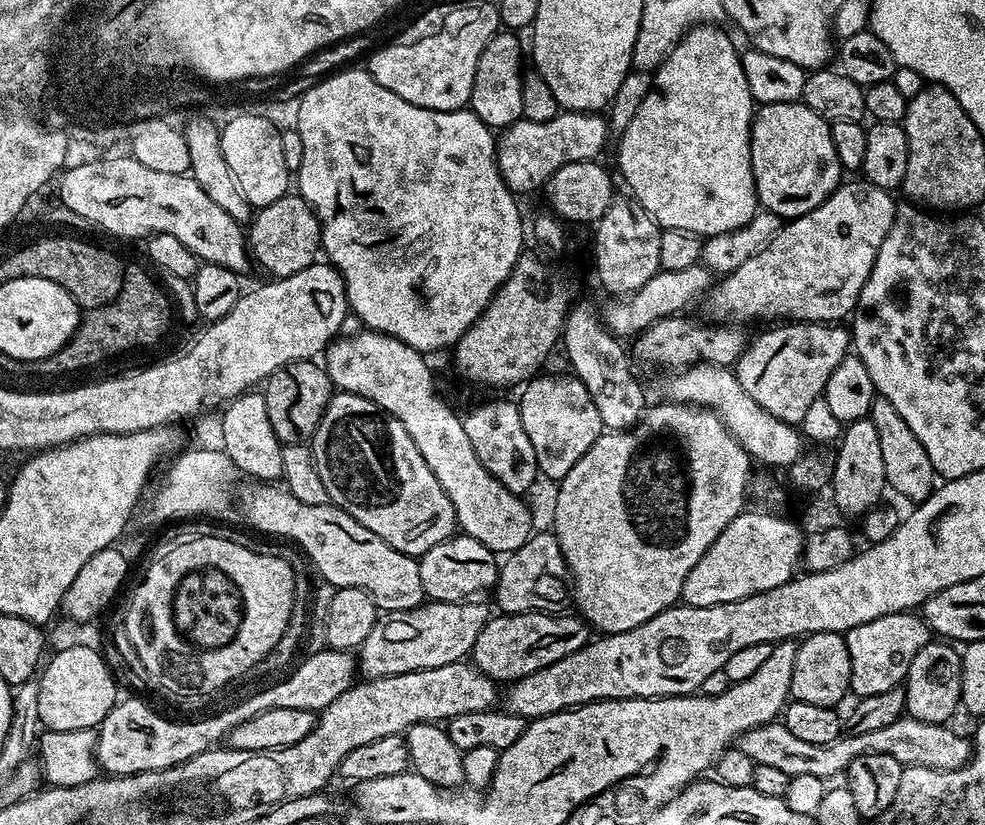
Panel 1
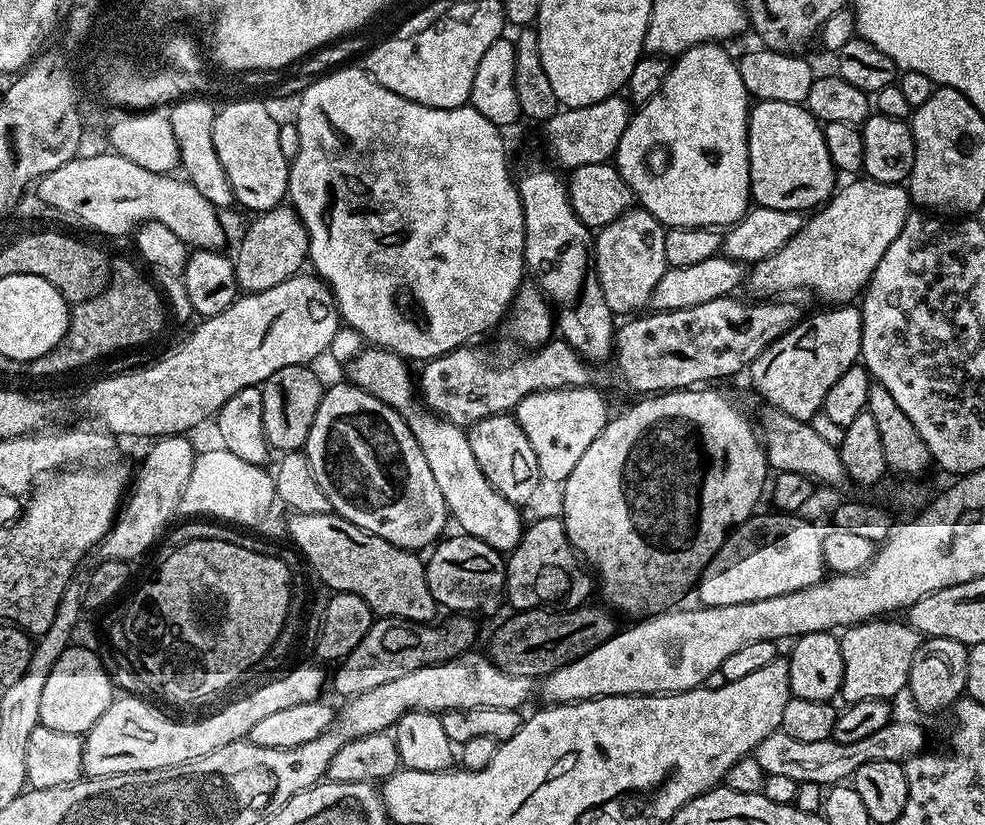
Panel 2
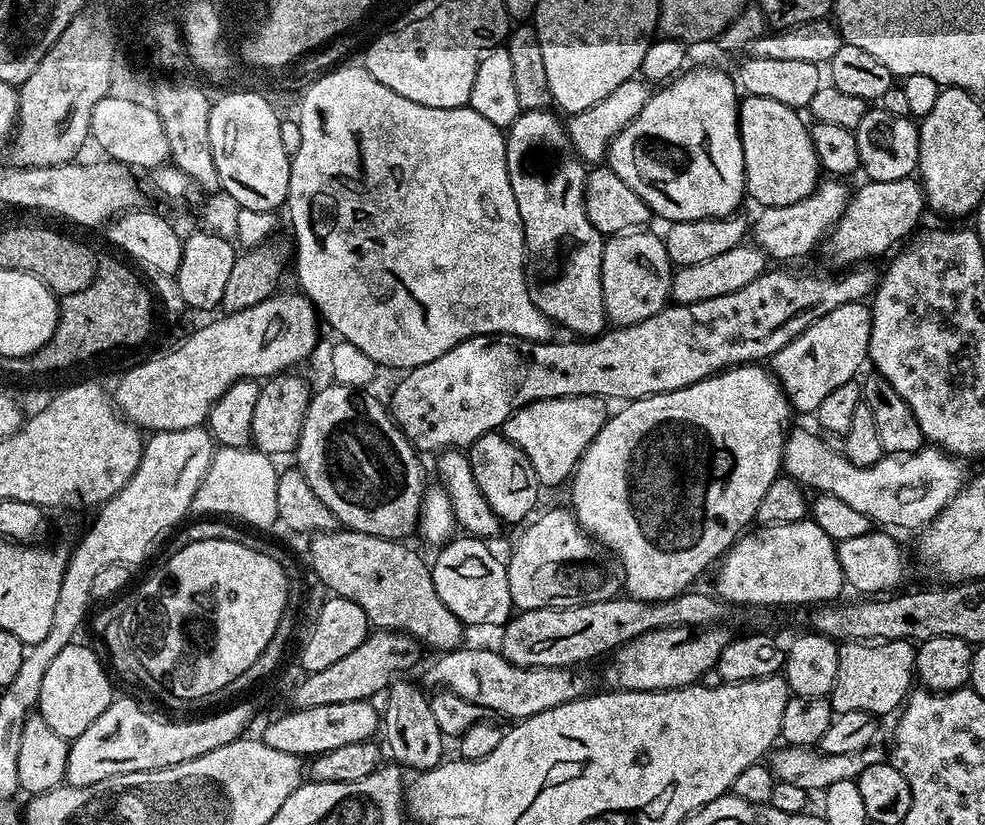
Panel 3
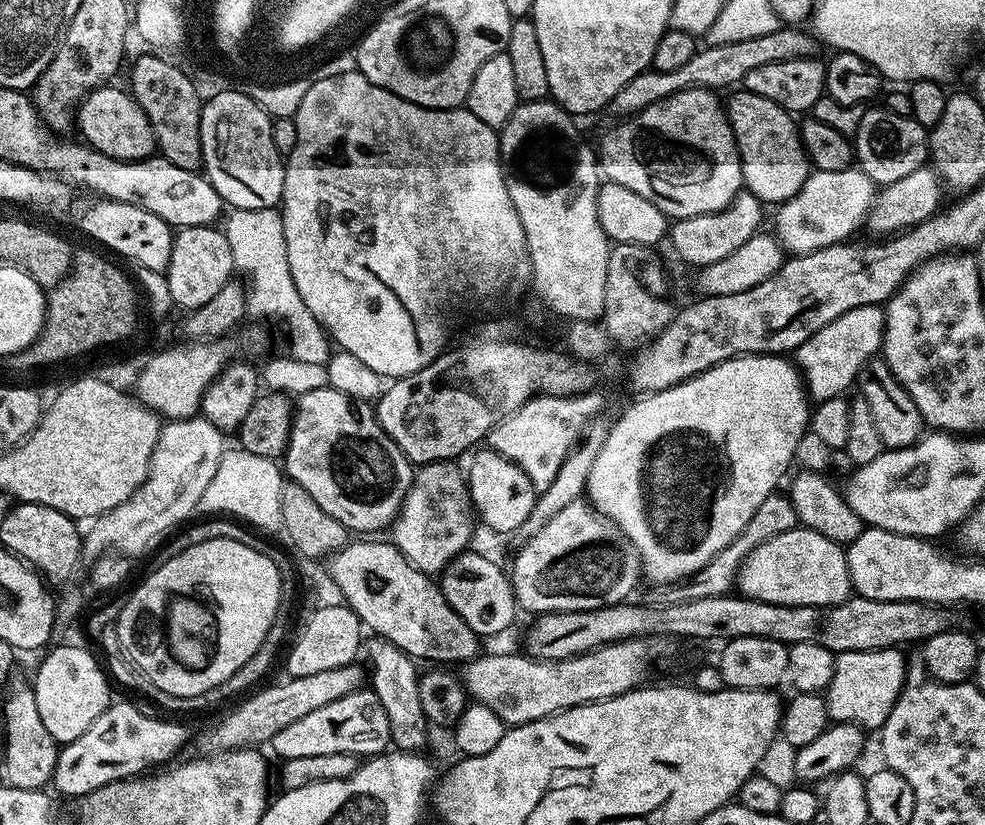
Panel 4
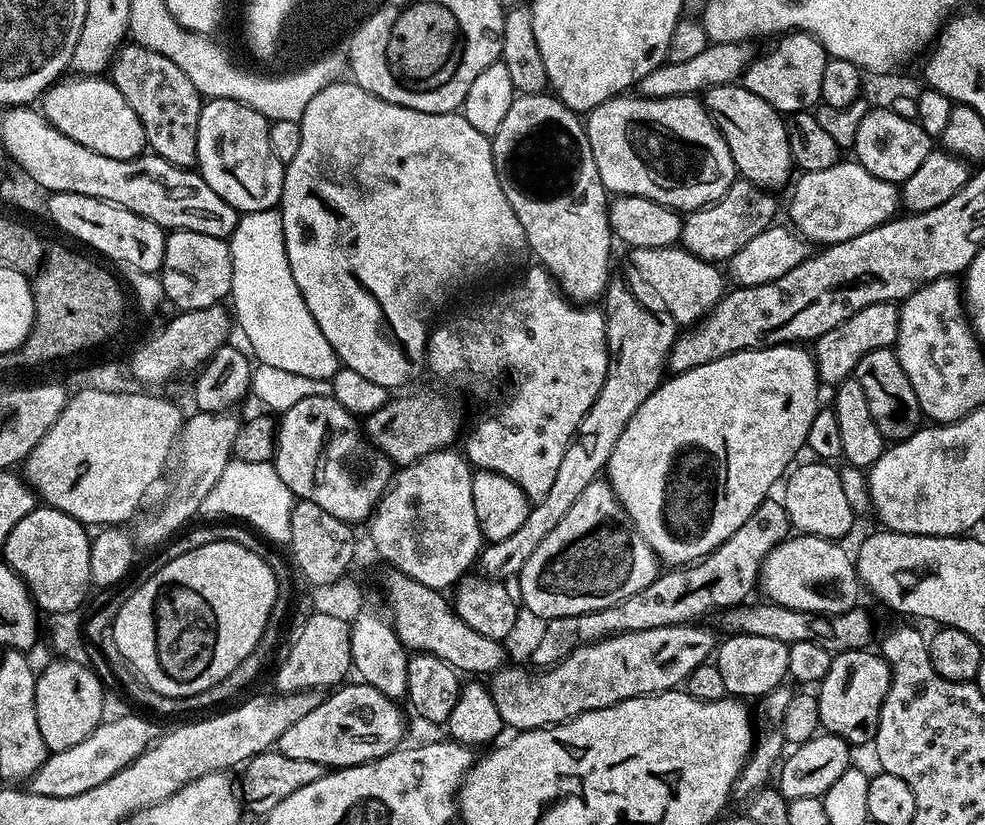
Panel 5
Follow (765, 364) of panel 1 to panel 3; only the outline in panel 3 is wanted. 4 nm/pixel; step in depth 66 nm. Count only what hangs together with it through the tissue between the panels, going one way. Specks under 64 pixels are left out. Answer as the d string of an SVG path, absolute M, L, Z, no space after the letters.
M850 302L846 306L838 306L838 310L830 310L818 322L806 326L798 338L786 342L782 350L778 350L770 358L770 371L777 380L780 381L780 389L788 395L788 402L797 413L815 413L818 406L822 406L822 401L827 398L838 386L846 382L856 380L859 370L868 360L868 347L870 346L870 326L872 325L872 310L867 303Z

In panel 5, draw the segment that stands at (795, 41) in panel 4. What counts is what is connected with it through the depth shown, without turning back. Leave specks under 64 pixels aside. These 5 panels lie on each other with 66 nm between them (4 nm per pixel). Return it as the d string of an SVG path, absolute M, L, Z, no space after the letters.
M739 40L738 42L722 42L709 44L702 54L689 58L687 62L666 62L658 66L658 70L650 70L646 78L642 78L638 85L639 95L647 100L654 98L674 98L675 96L696 96L703 94L714 86L726 86L737 83L754 59L753 45Z

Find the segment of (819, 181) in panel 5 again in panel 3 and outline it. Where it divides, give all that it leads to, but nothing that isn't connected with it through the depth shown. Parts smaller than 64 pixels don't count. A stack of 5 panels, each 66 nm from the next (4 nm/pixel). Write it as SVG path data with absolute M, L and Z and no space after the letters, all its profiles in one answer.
M824 178L817 184L815 190L802 202L794 202L790 206L774 206L760 208L756 221L750 224L750 240L761 248L765 257L772 256L776 262L796 262L799 256L804 256L814 244L819 245L828 235L836 219L844 213L848 205L850 188L840 178Z

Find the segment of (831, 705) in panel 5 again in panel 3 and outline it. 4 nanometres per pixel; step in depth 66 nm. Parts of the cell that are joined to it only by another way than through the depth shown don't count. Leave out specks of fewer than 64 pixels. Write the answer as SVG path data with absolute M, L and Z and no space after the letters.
M849 640L839 645L838 678L834 682L830 693L833 713L853 712L862 710L871 716L883 718L887 712L895 713L908 699L914 688L914 673L916 670L917 645L911 640L881 640L879 642L865 642Z

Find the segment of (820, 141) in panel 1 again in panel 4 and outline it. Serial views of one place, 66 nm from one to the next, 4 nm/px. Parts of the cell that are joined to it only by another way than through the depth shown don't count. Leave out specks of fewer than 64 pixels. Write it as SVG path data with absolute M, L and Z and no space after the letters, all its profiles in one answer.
M747 90L736 91L726 100L726 111L740 155L740 178L743 187L755 194L765 205L779 206L794 198L794 194L802 190L810 175L808 156L800 141L797 121L793 113L770 102L770 98L762 98L762 94Z

